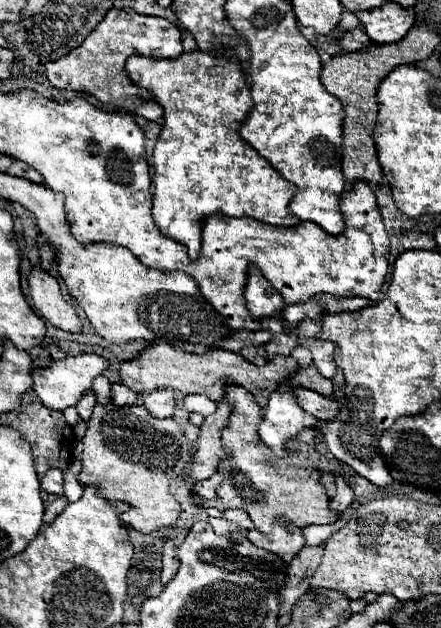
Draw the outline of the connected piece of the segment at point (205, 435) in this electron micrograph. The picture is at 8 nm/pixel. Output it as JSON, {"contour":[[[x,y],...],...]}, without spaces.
{"contour":[[[219,402],[217,410],[205,418],[199,434],[199,450],[195,462],[191,462],[191,476],[187,478],[189,484],[211,478],[217,472],[223,454],[229,454],[229,450],[221,442],[221,430],[229,424],[231,412],[233,408],[227,402]]]}

